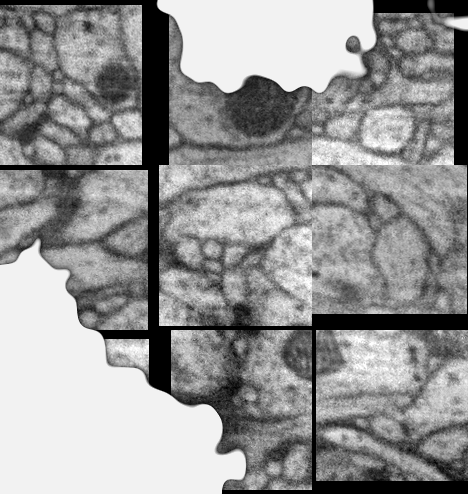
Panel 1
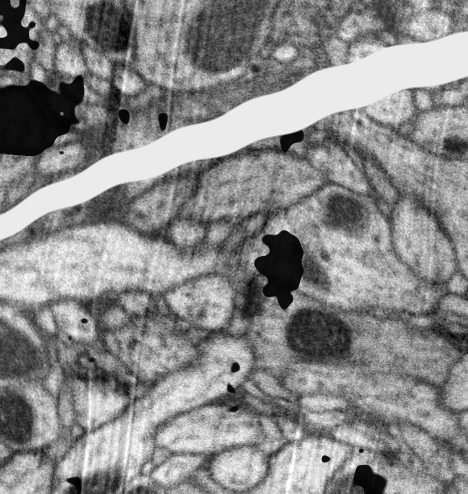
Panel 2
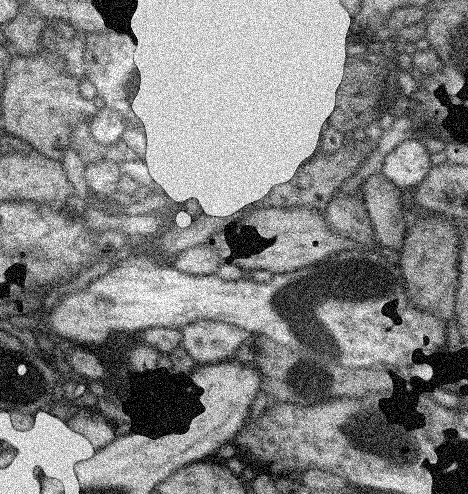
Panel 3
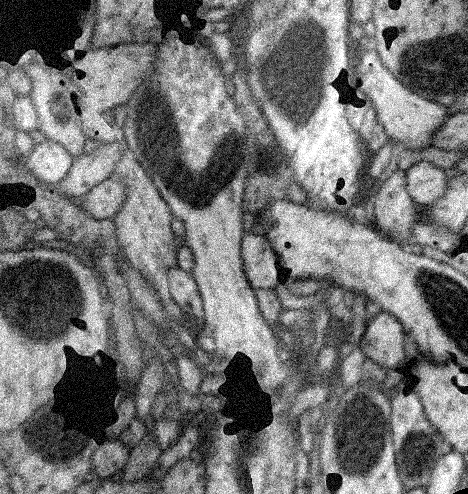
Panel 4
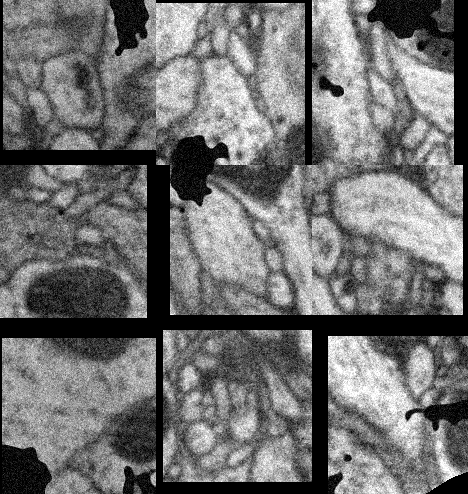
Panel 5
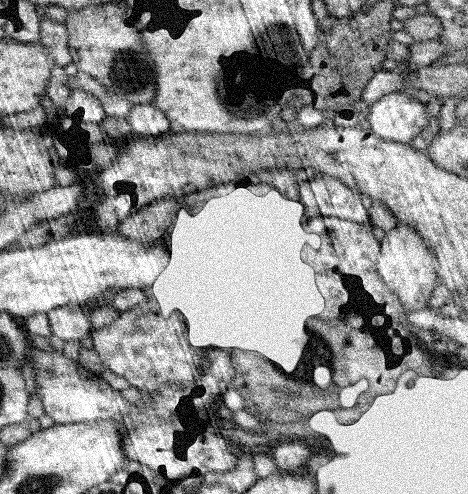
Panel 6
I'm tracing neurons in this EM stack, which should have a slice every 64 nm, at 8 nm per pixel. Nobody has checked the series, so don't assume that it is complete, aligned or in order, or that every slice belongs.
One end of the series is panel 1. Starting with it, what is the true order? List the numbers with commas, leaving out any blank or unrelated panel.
1, 6, 2, 5, 3, 4

